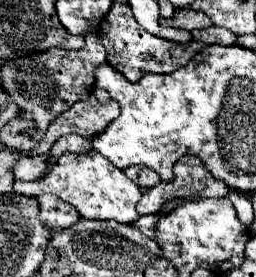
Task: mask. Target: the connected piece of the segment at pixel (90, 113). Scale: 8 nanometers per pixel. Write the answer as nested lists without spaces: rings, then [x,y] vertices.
[[[91,93],[87,99],[77,101],[71,109],[67,109],[65,113],[61,113],[47,129],[45,137],[37,143],[37,151],[33,151],[33,155],[45,155],[49,153],[49,149],[53,147],[53,143],[69,133],[93,139],[95,135],[99,135],[101,131],[105,131],[105,127],[117,119],[121,113],[119,103],[109,101],[109,103],[99,103],[99,99]]]

